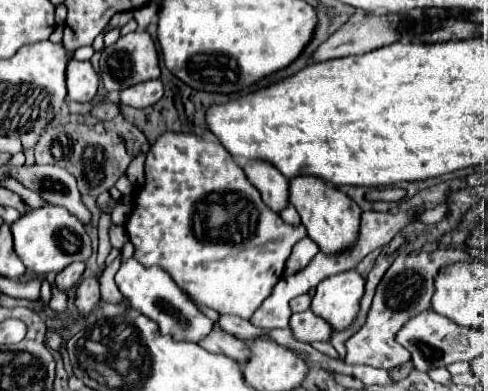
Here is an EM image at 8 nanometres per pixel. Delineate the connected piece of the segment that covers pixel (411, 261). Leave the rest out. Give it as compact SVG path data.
M447 248L447 250L435 250L435 252L421 252L413 256L399 256L391 268L385 272L381 278L371 310L367 314L367 322L357 330L347 342L347 356L345 364L367 364L375 368L395 368L411 360L411 354L395 342L395 334L407 318L413 318L419 314L419 310L431 310L431 298L435 294L435 274L443 268L449 266L451 252L455 250L455 262L469 261L471 258L459 248Z

